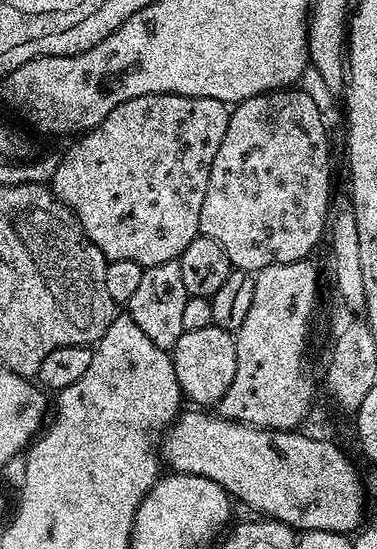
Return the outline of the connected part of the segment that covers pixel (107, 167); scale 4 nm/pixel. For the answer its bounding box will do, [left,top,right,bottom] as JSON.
[52,92,229,269]

